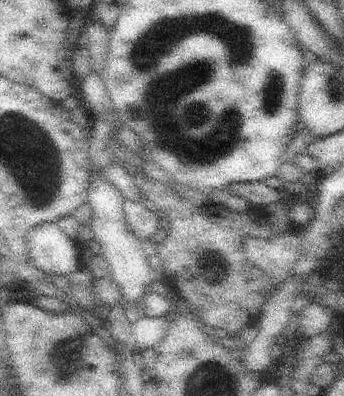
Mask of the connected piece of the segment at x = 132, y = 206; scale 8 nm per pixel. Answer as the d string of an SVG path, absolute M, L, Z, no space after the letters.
M142 200L125 201L125 216L131 233L142 244L145 241L153 241L154 235L164 225L155 212L149 211Z

